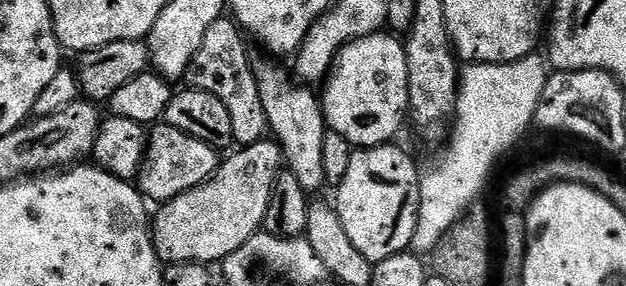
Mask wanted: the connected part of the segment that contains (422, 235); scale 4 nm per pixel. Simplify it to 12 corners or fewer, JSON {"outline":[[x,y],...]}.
{"outline":[[537,53],[461,71],[442,155],[420,174],[413,253],[479,201],[531,129]]}

